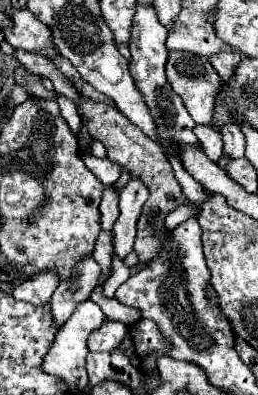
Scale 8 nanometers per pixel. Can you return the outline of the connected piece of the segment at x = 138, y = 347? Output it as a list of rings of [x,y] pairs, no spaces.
[[[140,318],[136,324],[128,326],[126,338],[116,350],[126,354],[132,366],[142,374],[150,374],[158,370],[156,360],[160,356],[166,356],[168,348],[172,348],[172,344],[168,344],[168,340],[160,336],[160,328],[156,328],[156,322]]]

